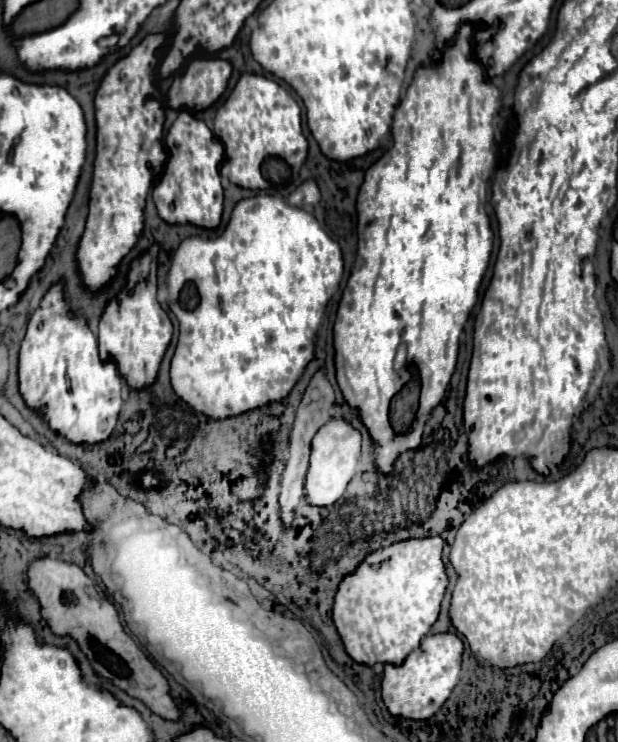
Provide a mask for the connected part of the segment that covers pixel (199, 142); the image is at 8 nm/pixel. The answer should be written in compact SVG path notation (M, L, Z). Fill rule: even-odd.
M184 109L178 113L166 135L166 147L172 157L168 159L164 175L156 181L152 193L158 215L166 223L192 223L206 229L218 227L222 215L220 163L224 157L224 145L214 139L204 121Z

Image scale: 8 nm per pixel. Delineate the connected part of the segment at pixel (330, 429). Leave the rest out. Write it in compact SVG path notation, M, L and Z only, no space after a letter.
M334 417L318 429L318 433L312 439L310 469L308 469L306 485L304 485L306 499L312 505L326 507L326 505L332 505L334 501L338 501L338 497L342 497L342 493L346 491L346 485L350 483L350 479L354 477L354 473L358 469L360 447L362 447L360 431L354 429L352 423L348 423L342 417Z

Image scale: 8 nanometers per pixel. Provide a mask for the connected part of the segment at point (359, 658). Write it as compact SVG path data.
M440 535L398 541L394 545L368 553L366 559L356 567L356 571L346 575L340 581L340 587L334 599L332 619L344 641L348 655L356 663L400 665L408 657L408 653L420 645L420 639L430 631L430 627L440 615L440 603L448 587L448 575L442 561L442 549L444 549L444 539Z

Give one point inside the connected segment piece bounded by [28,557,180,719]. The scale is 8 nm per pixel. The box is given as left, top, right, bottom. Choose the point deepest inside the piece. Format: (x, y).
(72, 604)

